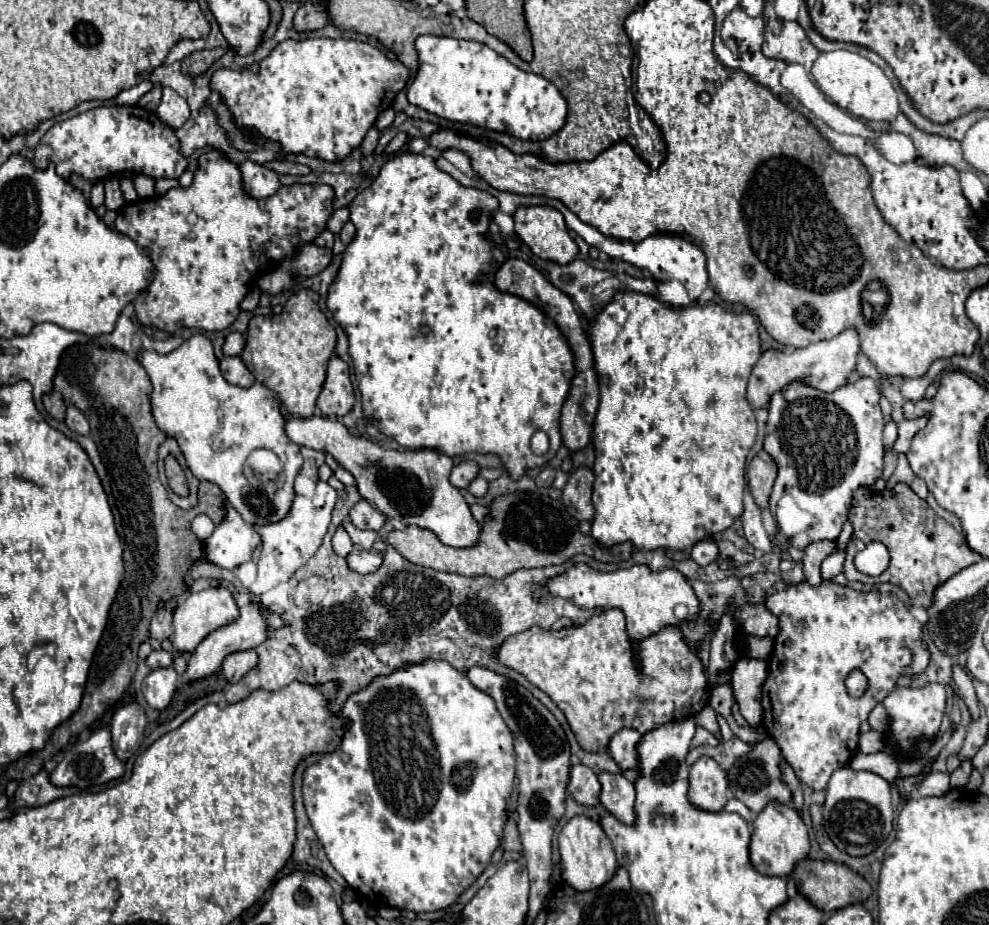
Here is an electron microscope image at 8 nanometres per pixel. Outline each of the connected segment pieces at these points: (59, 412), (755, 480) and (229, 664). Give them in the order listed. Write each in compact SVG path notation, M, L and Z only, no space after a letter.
M57 391L47 393L47 395L43 397L43 405L45 405L45 409L47 409L49 415L53 415L57 421L63 421L65 403L63 403L63 397L61 397Z
M761 449L751 459L749 469L747 469L747 481L749 481L751 495L761 509L765 509L769 505L767 501L769 501L769 493L773 489L775 477L777 477L777 463L773 461L773 457L767 451Z
M251 649L249 651L237 651L237 653L231 653L223 659L221 671L229 683L237 683L255 665L257 665L255 651L251 651Z

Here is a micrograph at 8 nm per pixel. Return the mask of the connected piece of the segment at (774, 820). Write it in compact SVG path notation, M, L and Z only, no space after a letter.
M777 801L767 803L767 807L753 821L753 835L749 843L749 859L753 867L761 875L787 877L793 871L795 863L805 859L807 853L809 853L809 833L799 813L793 807Z

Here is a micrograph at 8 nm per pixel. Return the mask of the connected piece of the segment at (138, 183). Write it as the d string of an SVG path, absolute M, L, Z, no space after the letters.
M135 175L133 177L133 183L135 183L135 189L137 189L137 193L139 193L141 199L155 197L155 191L153 191L155 181L151 177L147 177L147 175Z

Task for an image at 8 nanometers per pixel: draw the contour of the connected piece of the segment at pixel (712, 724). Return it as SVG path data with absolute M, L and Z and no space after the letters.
M705 705L703 711L699 715L695 715L695 723L701 725L701 727L705 727L717 739L721 739L721 729L719 729L719 723L717 723L717 715L715 715L715 711L713 711L711 705Z

